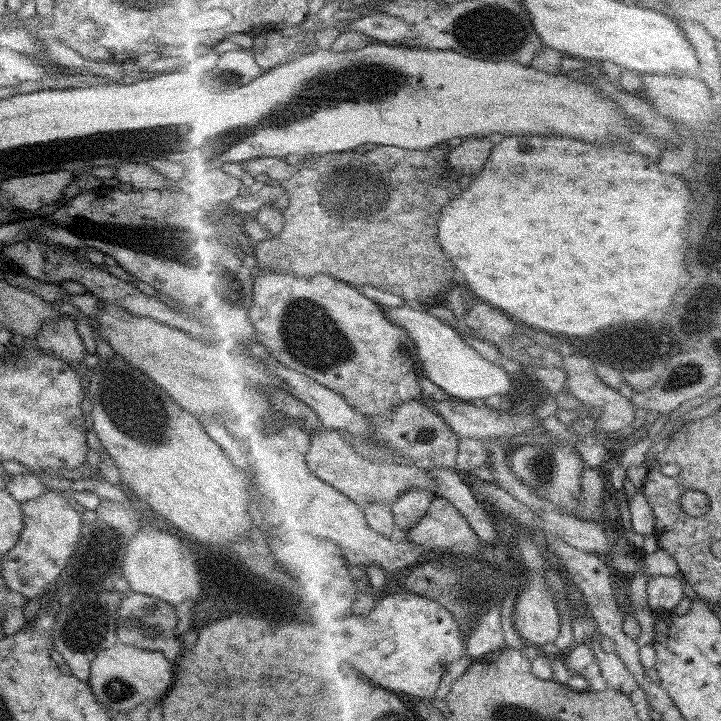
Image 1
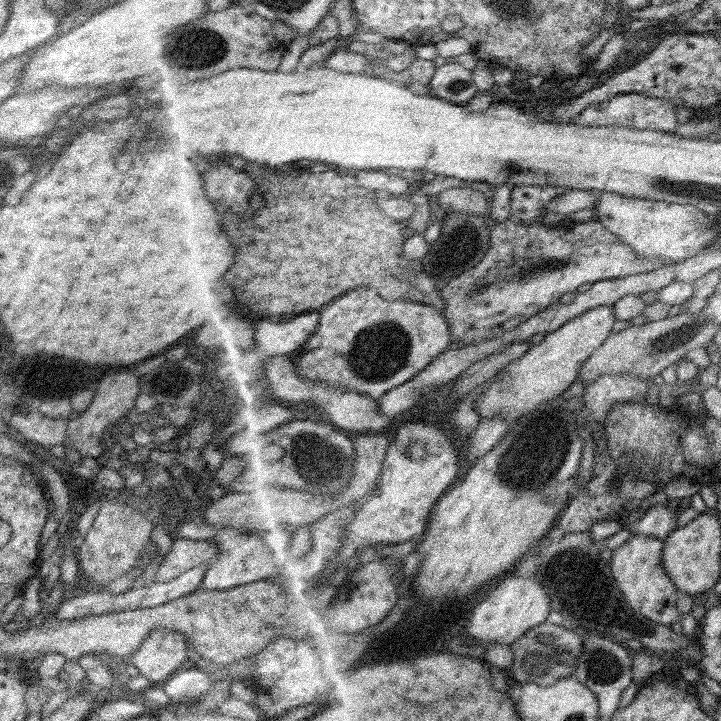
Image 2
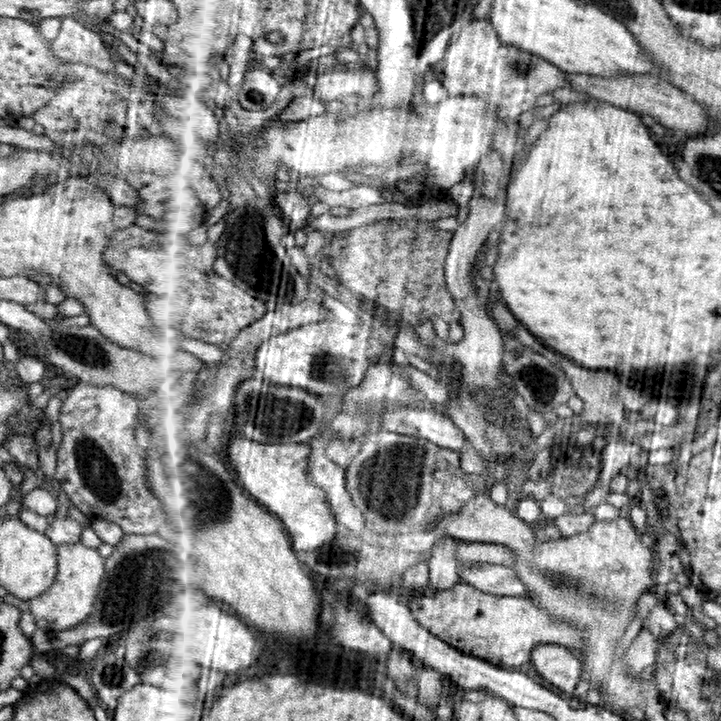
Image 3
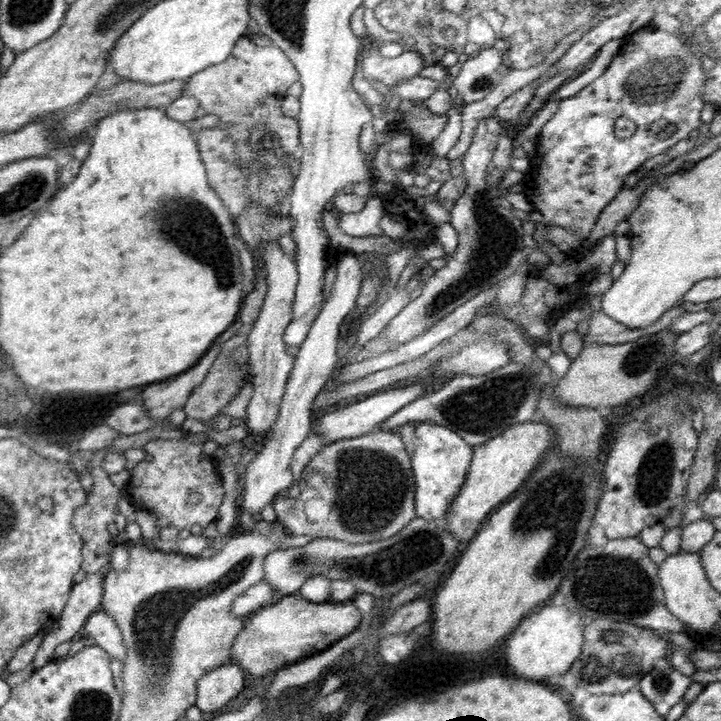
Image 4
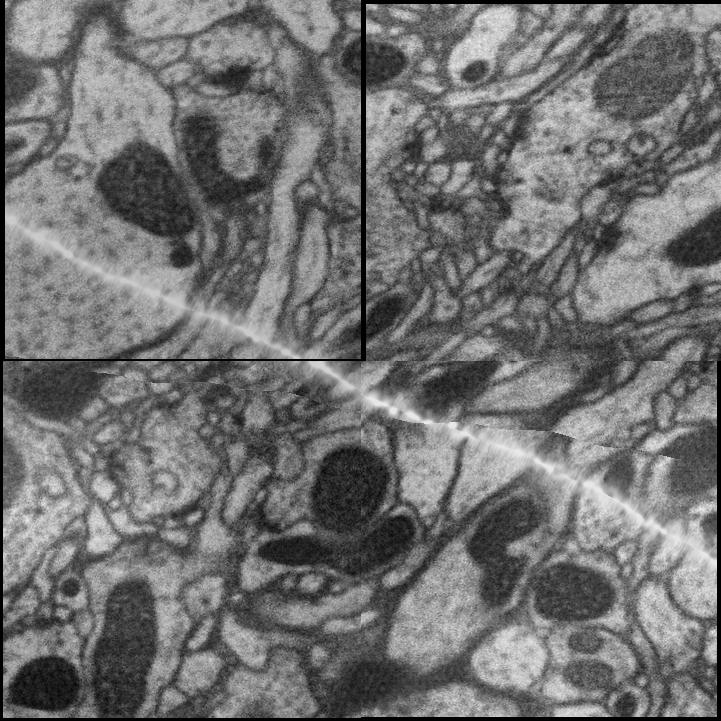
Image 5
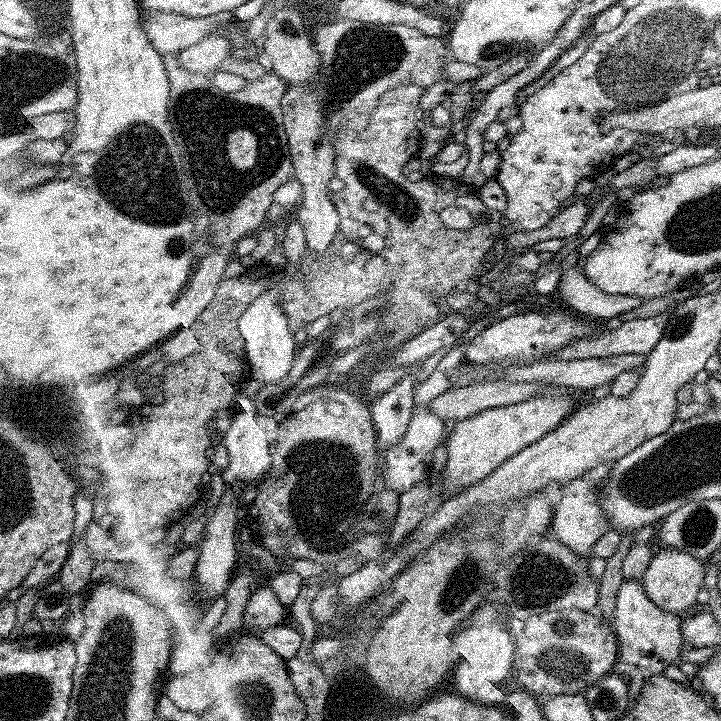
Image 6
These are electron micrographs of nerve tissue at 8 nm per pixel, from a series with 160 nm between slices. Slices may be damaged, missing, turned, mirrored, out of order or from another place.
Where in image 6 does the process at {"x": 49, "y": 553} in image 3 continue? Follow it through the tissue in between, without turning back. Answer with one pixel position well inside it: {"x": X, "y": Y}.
{"x": 673, "y": 579}

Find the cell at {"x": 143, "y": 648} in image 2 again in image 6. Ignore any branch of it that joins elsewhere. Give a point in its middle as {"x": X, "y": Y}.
{"x": 188, "y": 691}

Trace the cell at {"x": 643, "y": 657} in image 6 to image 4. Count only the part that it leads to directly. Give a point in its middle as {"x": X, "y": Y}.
{"x": 708, "y": 618}

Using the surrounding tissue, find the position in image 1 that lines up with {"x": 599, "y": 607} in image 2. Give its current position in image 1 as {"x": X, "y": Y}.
{"x": 83, "y": 579}

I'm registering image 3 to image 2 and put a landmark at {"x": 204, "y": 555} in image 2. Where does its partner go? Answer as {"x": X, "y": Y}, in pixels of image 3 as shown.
{"x": 518, "y": 557}

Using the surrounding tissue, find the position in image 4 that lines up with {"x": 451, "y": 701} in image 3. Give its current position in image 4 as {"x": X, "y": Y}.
{"x": 321, "y": 708}

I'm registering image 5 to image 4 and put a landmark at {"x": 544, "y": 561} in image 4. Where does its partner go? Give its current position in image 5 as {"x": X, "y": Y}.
{"x": 516, "y": 562}

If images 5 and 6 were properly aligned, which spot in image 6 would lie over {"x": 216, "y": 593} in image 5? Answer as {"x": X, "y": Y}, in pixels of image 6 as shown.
{"x": 199, "y": 596}

